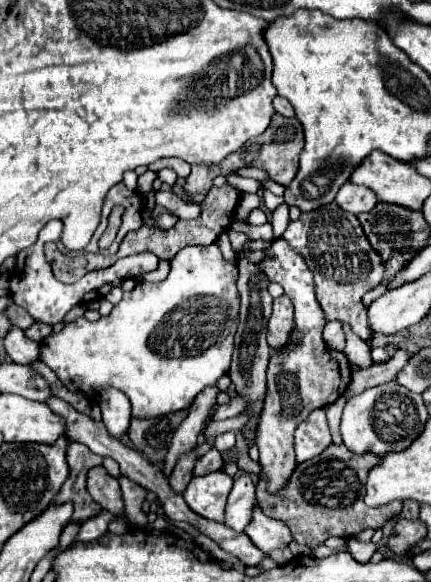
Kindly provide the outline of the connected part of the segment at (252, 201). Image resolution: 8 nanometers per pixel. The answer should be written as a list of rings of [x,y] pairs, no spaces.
[[[242,194],[240,202],[238,202],[238,208],[236,208],[236,220],[246,220],[248,212],[258,208],[258,206],[260,206],[258,194]]]

